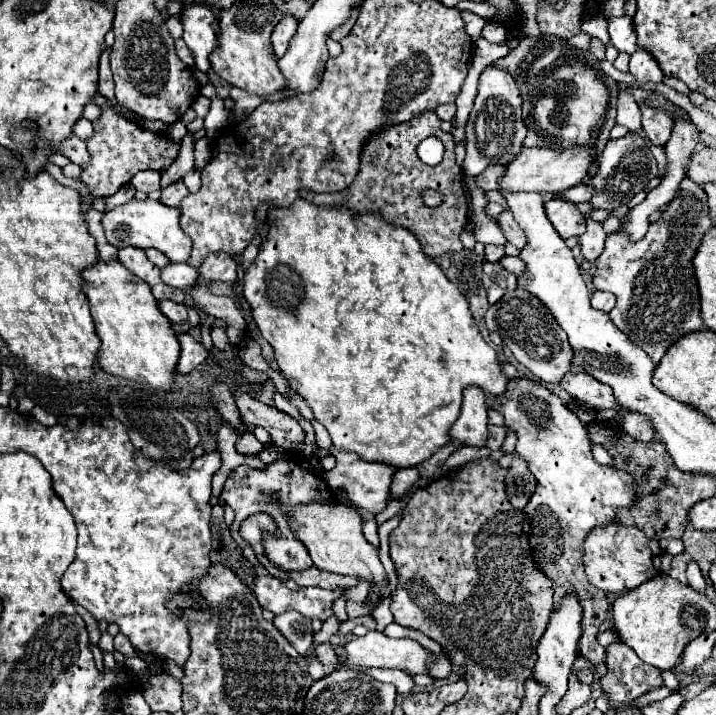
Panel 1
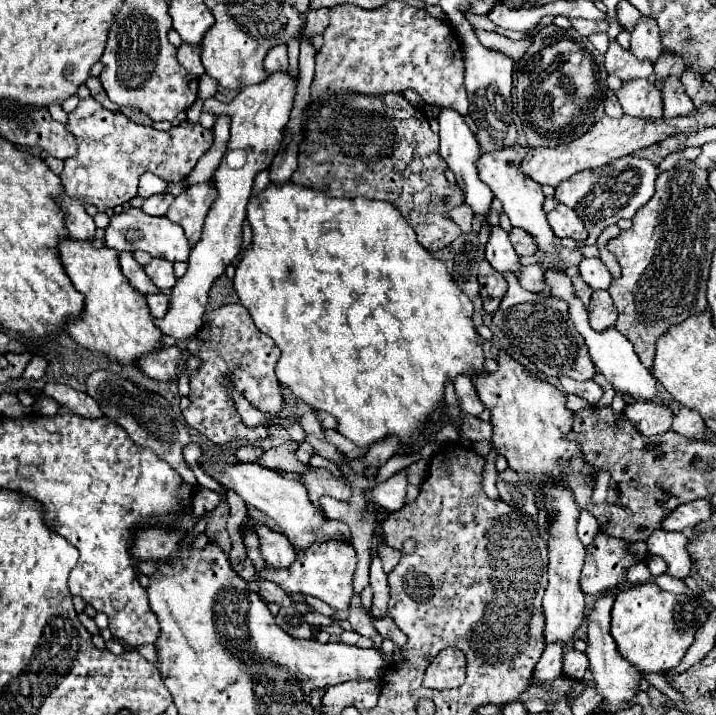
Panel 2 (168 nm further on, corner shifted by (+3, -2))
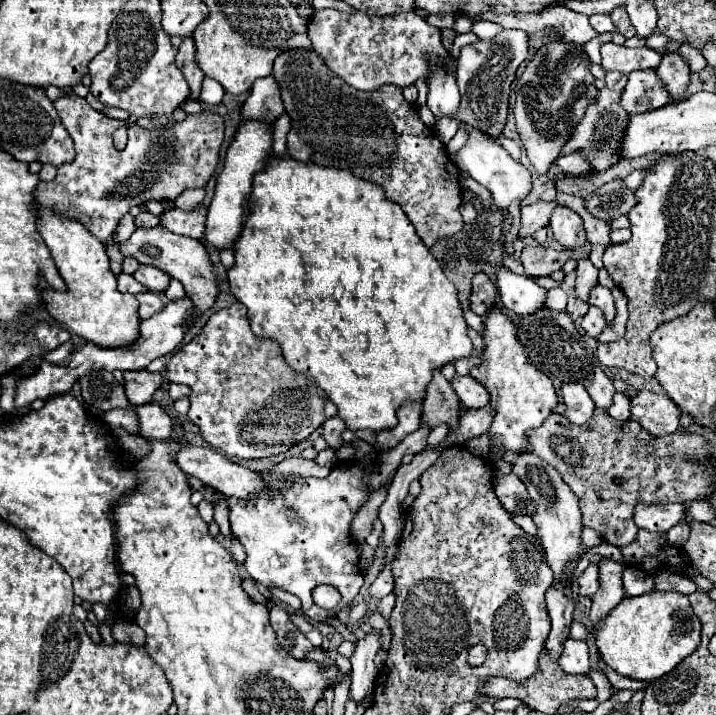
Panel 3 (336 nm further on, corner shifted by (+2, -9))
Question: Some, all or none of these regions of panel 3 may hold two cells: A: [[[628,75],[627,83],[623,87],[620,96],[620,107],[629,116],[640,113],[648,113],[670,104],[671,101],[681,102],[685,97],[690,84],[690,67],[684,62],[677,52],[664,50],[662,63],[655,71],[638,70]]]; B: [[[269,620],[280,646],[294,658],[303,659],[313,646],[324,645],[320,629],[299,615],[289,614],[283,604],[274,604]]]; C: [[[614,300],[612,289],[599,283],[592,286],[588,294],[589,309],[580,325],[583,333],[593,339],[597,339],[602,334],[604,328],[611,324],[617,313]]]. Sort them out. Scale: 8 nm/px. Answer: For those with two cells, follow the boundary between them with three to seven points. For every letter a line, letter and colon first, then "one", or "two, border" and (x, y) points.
A: two, border (655, 70), (656, 77), (671, 100)
B: two, border (291, 615), (290, 619), (313, 645)
C: two, border (589, 305), (595, 305), (604, 314), (607, 324)

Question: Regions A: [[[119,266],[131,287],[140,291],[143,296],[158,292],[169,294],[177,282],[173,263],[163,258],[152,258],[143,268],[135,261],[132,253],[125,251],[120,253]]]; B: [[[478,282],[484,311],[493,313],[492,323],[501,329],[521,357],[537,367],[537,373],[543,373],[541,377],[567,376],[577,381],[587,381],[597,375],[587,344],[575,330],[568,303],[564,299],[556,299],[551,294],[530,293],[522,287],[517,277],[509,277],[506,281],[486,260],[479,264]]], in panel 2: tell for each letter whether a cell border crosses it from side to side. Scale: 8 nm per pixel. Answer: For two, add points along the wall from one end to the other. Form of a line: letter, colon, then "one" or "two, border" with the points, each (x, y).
A: two, border (144, 268), (144, 273), (159, 291)
B: two, border (507, 281), (507, 288), (493, 314)

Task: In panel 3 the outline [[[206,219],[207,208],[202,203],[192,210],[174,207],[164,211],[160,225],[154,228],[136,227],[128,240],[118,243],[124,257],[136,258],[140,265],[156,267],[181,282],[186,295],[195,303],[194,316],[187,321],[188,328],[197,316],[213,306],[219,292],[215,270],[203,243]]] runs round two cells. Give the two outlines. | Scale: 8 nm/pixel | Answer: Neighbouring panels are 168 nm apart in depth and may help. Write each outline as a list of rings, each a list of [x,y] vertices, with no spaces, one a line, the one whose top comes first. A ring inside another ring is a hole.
[[[200,203],[192,210],[182,210],[178,207],[165,210],[161,215],[160,225],[176,234],[203,241],[206,219],[207,208]]]
[[[156,225],[154,228],[136,227],[128,240],[118,243],[118,248],[124,257],[136,258],[140,265],[156,267],[181,282],[186,295],[195,303],[194,316],[187,321],[188,328],[197,316],[213,306],[219,292],[219,285],[203,241],[176,234],[164,226]]]

